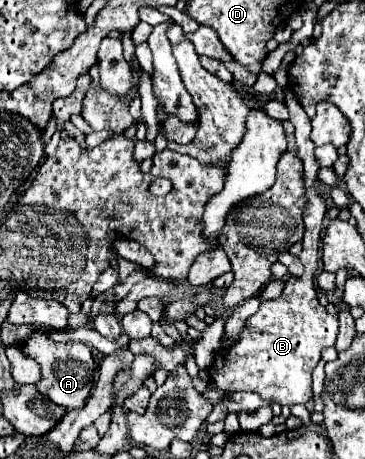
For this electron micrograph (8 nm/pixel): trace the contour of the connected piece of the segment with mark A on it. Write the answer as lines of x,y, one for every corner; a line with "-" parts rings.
40,329
26,341
26,349
30,349
30,357
36,359
42,367
42,379
36,385
40,393
44,393
56,405
62,405
66,409
76,409
78,405
86,405
94,383
96,363
92,359
90,349
84,343
54,343
52,339
46,337
44,329

